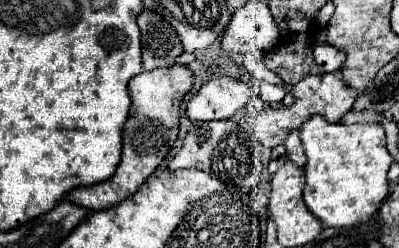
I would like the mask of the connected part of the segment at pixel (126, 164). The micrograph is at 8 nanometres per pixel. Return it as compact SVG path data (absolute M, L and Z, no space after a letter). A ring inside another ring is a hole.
M174 64L170 68L158 68L150 72L140 72L128 84L128 92L132 98L130 118L124 126L124 154L116 168L116 172L94 186L80 186L66 194L66 200L88 208L88 210L104 210L110 208L142 186L142 182L164 162L168 152L172 150L178 136L178 114L184 94L192 88L194 78L186 66Z

